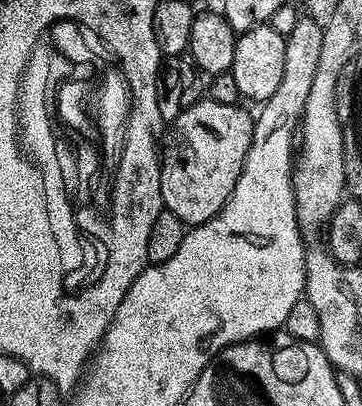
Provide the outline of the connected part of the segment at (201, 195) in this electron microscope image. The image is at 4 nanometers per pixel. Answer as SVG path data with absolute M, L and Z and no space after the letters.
M204 98L184 108L168 128L167 137L165 132L161 140L159 165L163 207L188 226L209 222L223 209L233 194L233 186L237 186L237 178L241 178L245 154L249 154L253 142L255 116L239 104Z

